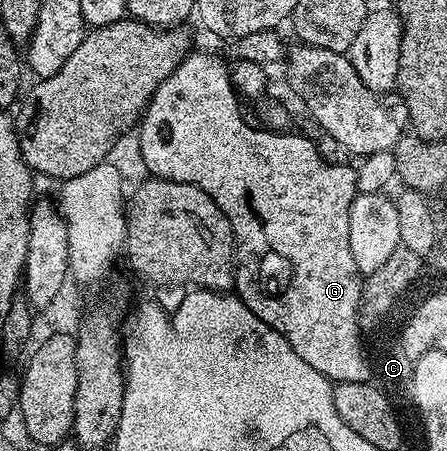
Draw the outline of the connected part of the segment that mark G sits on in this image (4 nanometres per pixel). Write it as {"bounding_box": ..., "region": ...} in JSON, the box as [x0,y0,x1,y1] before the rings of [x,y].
{"bounding_box":[138,51,362,382],"region":[[[189,51],[184,61],[174,70],[174,74],[170,74],[170,78],[166,78],[166,82],[162,82],[162,86],[158,86],[158,90],[152,96],[152,101],[148,103],[144,115],[138,121],[140,156],[144,159],[145,166],[152,171],[149,173],[153,177],[193,184],[206,190],[206,194],[210,194],[210,198],[220,207],[222,214],[226,214],[232,227],[234,259],[236,261],[235,295],[239,296],[240,301],[246,306],[250,306],[250,310],[254,310],[254,314],[258,314],[258,318],[262,318],[262,322],[266,322],[266,326],[278,330],[278,334],[282,334],[282,338],[286,338],[286,342],[290,342],[290,346],[294,346],[294,354],[298,354],[298,358],[302,358],[302,362],[314,366],[314,370],[318,370],[318,374],[335,382],[338,378],[352,374],[352,364],[350,364],[352,334],[348,332],[346,324],[352,320],[352,312],[361,303],[362,277],[358,265],[354,262],[354,254],[350,254],[350,245],[348,244],[350,240],[350,206],[358,195],[356,189],[357,169],[352,166],[347,168],[344,164],[327,164],[320,157],[319,150],[304,136],[287,136],[288,132],[284,130],[265,130],[266,132],[263,132],[262,129],[247,124],[243,114],[240,113],[240,104],[236,98],[238,99],[237,87],[232,81],[229,65],[224,65],[223,58],[215,56],[212,52]]]}

